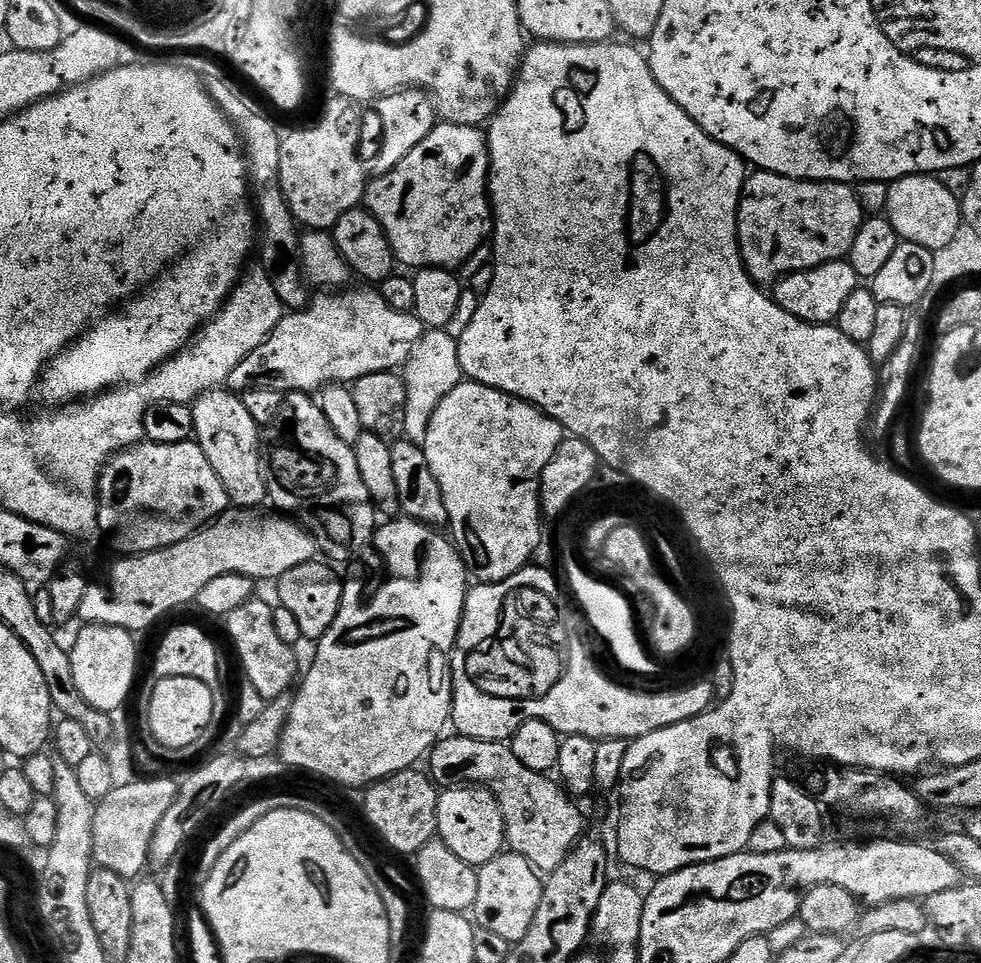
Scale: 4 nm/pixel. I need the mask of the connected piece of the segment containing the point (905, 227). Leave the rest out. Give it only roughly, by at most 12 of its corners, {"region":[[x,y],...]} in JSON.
{"region":[[935,175],[903,176],[887,211],[905,241],[942,250],[960,200]]}

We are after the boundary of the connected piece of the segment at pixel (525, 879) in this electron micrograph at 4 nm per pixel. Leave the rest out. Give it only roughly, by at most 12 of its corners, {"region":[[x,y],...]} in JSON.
{"region":[[522,852],[482,868],[480,904],[505,934],[528,933],[545,877]]}

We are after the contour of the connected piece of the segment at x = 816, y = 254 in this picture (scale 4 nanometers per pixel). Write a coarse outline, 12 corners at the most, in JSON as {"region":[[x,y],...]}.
{"region":[[767,170],[760,232],[777,273],[851,253],[866,219],[853,185]]}

